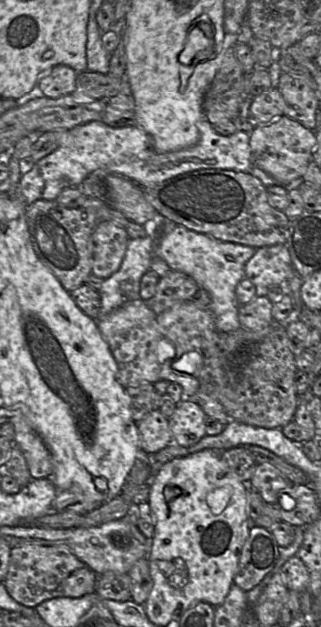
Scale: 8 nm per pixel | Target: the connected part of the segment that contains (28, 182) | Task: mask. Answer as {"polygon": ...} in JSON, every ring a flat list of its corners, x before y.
{"polygon":[[243,78,243,103,241,105,241,110,240,110,238,117,234,120,235,125,237,127,237,131,234,134,229,135,229,136,220,135,215,131,214,126,206,118,203,118,199,123,200,138,198,142,192,147,178,150,178,151,172,151,172,152,165,152,165,153,156,152,153,147,153,142,150,136,138,126,115,128,115,127,108,126,102,121,96,120,96,121,90,121,82,125,78,125,69,130,58,130,58,131,63,131,63,132,60,134,59,147,55,151,45,156,34,165,25,165,25,161,19,161,19,164,21,164,20,168,22,172,22,177,20,179,20,185,19,185,19,188,21,190,22,200,27,207,32,205,35,201,38,201,38,200,46,200,46,201,56,200,56,198,64,189,70,188,70,187,77,187,87,176,89,176,93,172,106,172,106,173,116,174,119,176,124,176,125,178,130,179,131,181,138,184,142,188,153,188,163,183,166,180,169,180,181,174,190,173,192,171,200,170,200,169,224,169,224,170,233,170,233,171,239,171,239,172,247,172,257,177,263,183,265,187,279,185,278,181,274,179,271,175,261,170,257,166,253,165,252,154,250,150,250,133,254,130,255,127,252,126,249,122,249,111,250,111,250,106,252,104,253,98,254,96,252,96,250,92,247,92,244,89,244,78]]}

